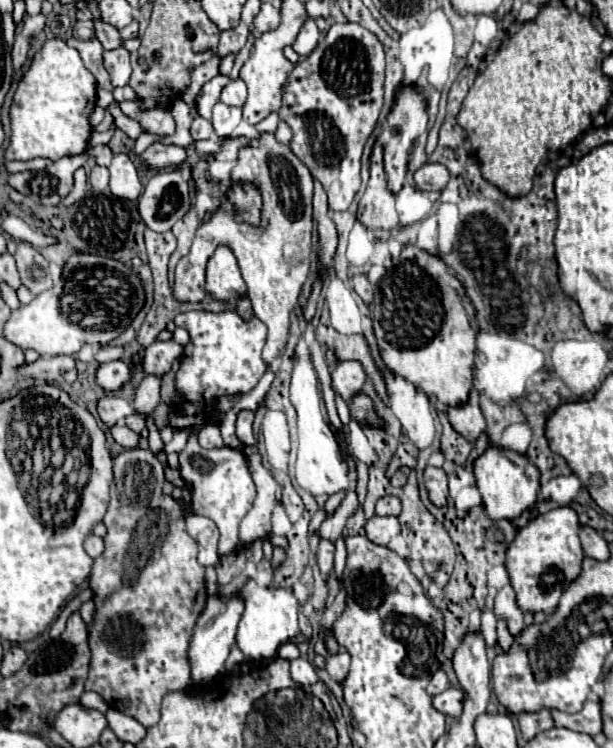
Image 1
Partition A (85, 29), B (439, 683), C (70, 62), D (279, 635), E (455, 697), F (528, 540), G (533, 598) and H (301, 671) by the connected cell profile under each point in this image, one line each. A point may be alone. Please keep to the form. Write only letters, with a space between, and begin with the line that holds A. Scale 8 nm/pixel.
A
B
C
D
E
F G
H

